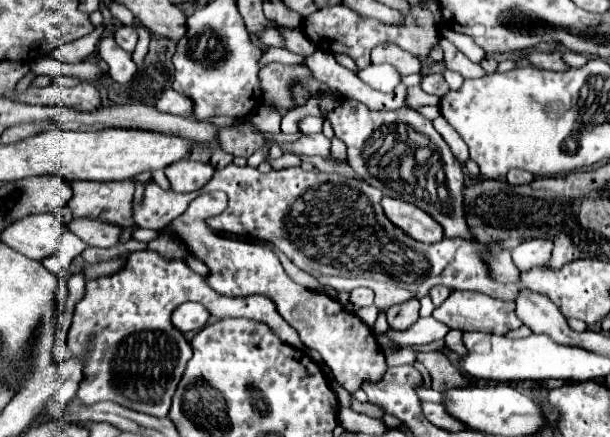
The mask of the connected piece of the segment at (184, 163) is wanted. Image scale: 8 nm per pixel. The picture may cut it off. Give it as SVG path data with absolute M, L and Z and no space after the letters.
M192 159L176 161L174 165L166 167L166 177L170 179L170 185L178 193L188 193L204 187L210 177L214 175L214 167L210 163L200 163Z

